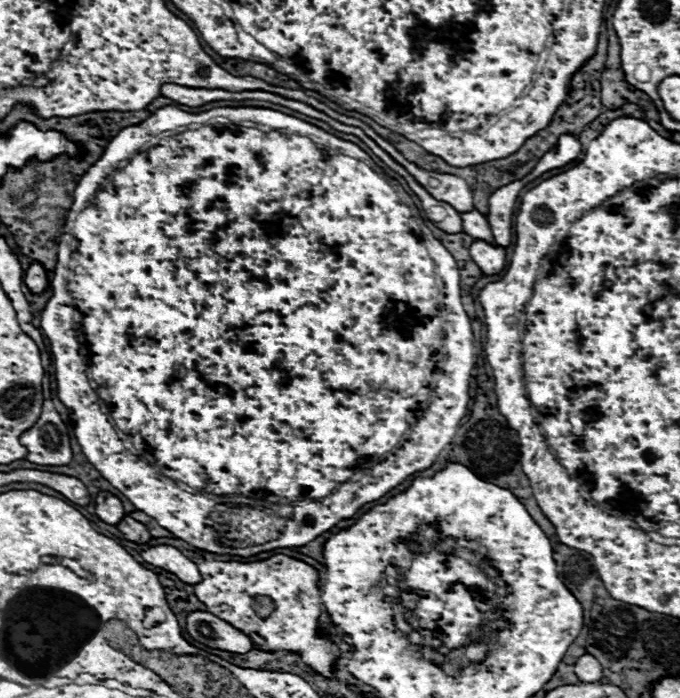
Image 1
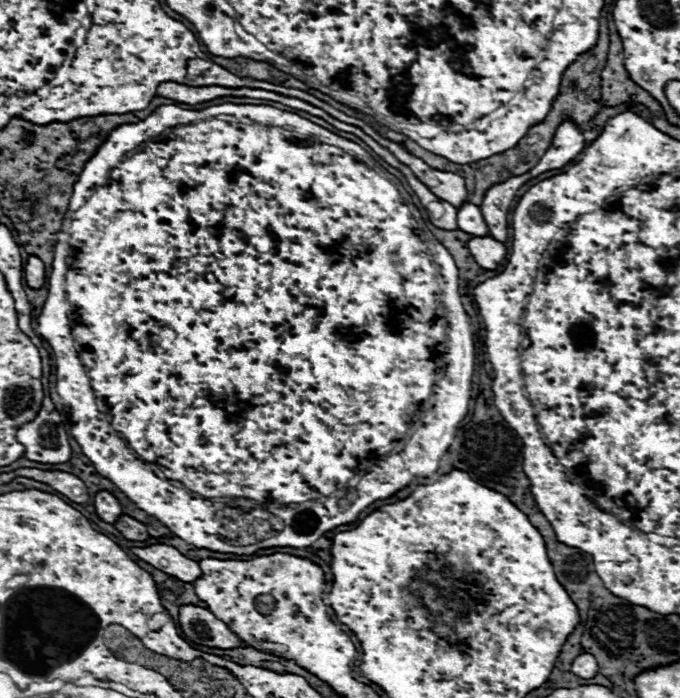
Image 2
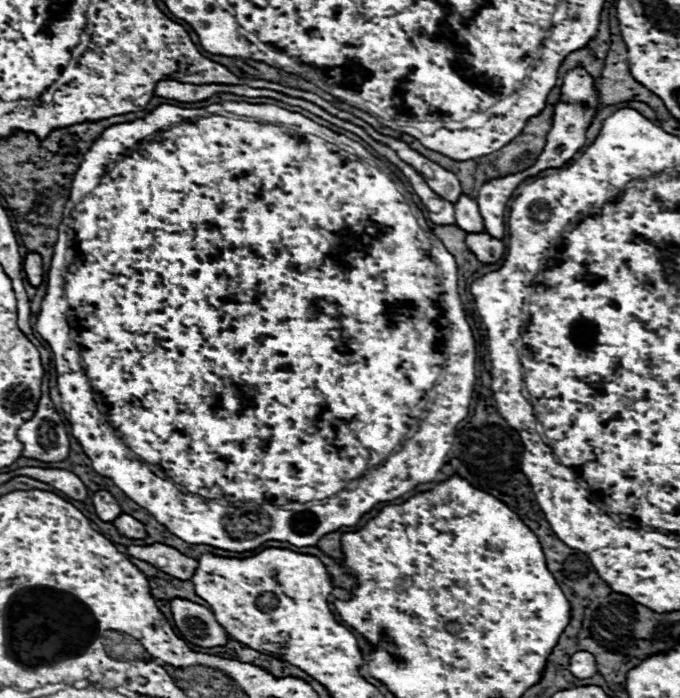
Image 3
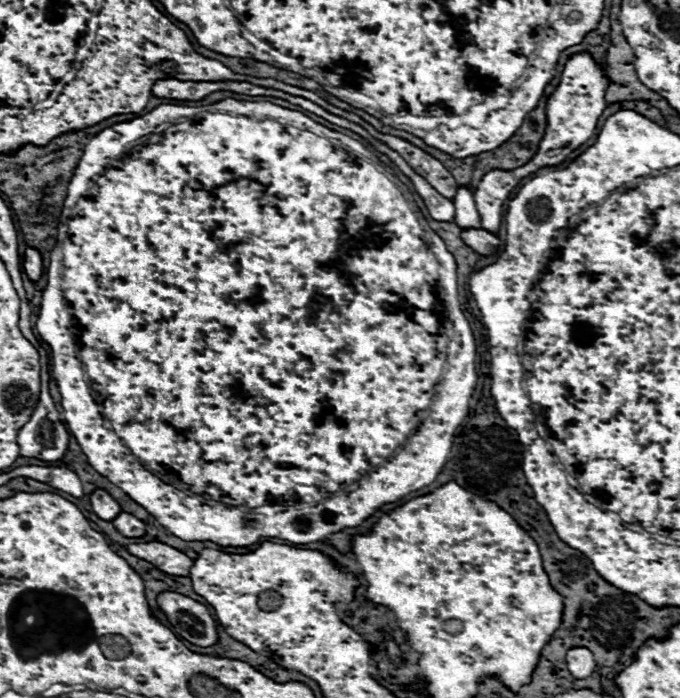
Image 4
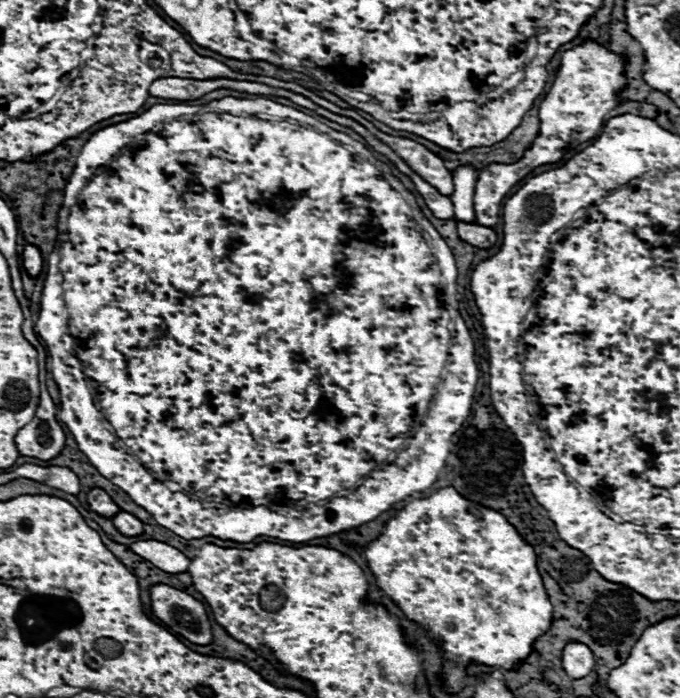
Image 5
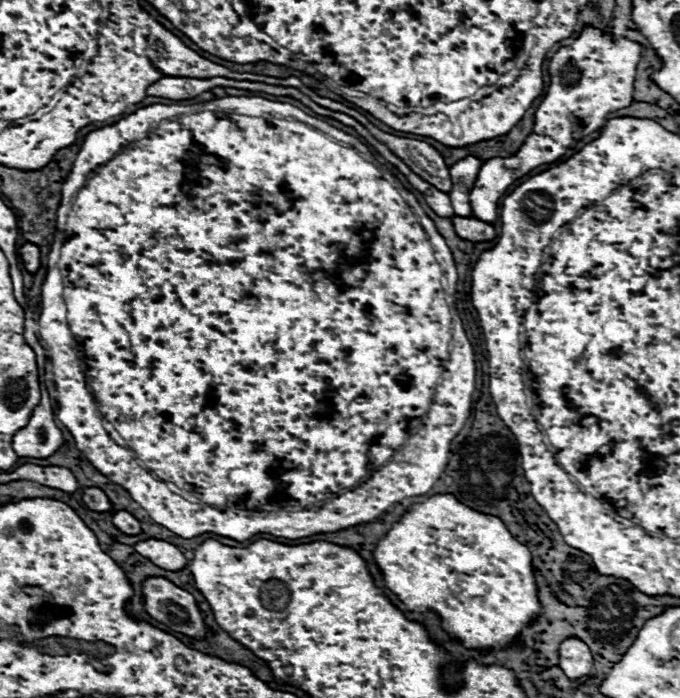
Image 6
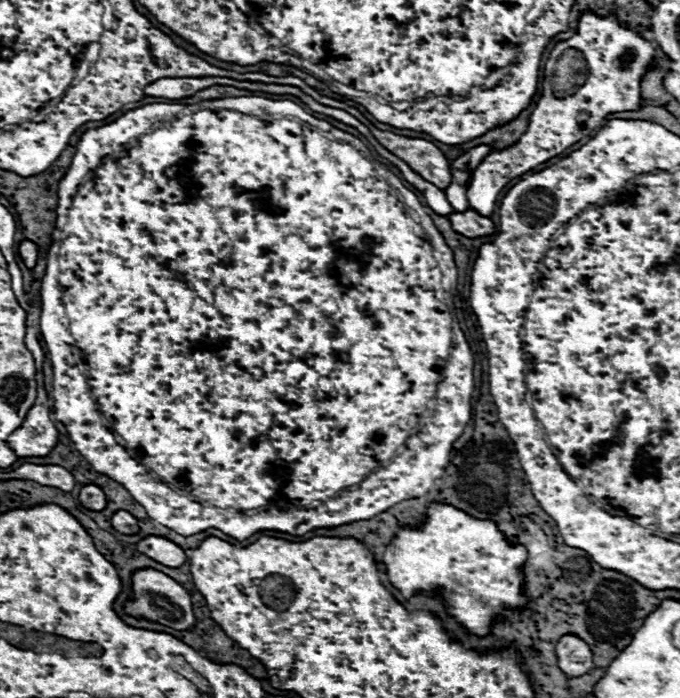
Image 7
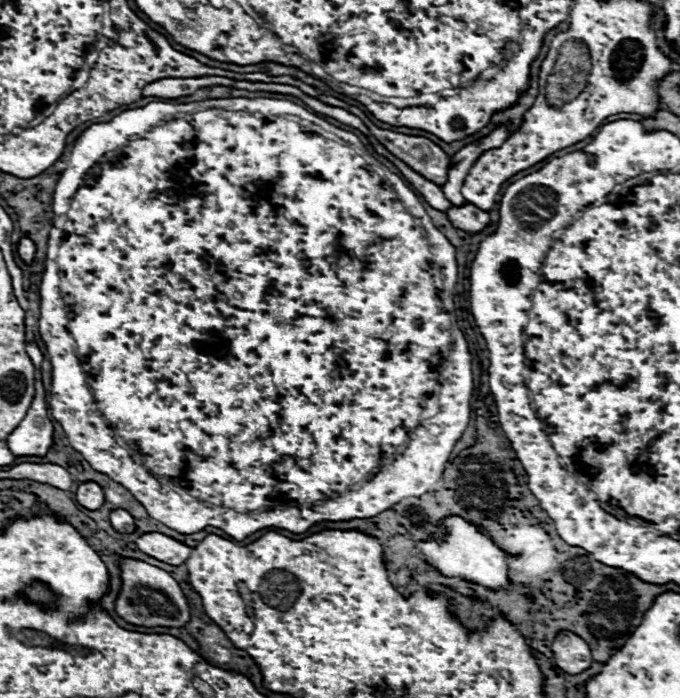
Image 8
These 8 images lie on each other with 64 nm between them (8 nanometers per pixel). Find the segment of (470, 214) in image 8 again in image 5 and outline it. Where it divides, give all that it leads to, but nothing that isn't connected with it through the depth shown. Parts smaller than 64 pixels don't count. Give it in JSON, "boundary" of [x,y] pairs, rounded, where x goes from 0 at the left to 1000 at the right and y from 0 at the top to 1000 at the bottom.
{"boundary":[[[674,318],[674,335],[682,347],[691,347],[697,355],[724,355],[732,344],[732,338],[724,327],[715,327],[706,321]]]}

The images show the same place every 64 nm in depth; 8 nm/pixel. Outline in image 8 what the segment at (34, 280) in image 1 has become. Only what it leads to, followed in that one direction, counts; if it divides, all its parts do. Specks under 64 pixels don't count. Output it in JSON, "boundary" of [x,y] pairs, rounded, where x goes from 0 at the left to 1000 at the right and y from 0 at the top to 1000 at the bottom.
{"boundary":[[[32,341],[26,347],[26,364],[38,378],[44,378],[50,372],[50,364],[53,364],[53,350],[44,341]]]}

